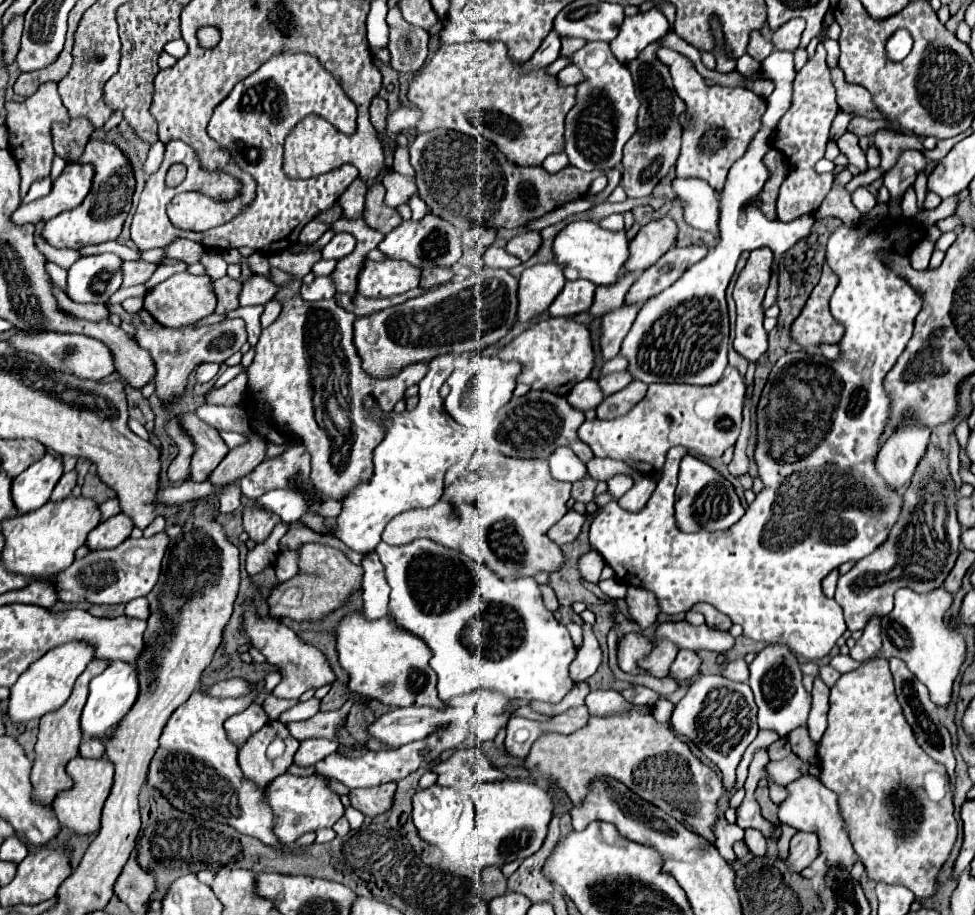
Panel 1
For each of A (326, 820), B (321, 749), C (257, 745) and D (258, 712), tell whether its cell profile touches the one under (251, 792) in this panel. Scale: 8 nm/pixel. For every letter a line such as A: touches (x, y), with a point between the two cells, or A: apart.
A: touches (274, 820)
B: apart
C: touches (243, 772)
D: touches (227, 720)

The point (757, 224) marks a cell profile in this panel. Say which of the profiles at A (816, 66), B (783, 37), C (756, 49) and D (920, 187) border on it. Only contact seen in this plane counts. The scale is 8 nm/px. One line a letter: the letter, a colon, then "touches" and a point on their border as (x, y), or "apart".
A: touches (786, 111)
B: touches (784, 50)
C: touches (768, 55)
D: apart

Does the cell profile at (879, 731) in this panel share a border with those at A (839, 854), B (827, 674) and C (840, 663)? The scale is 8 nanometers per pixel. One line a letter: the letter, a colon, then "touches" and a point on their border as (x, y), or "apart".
A: touches (841, 812)
B: touches (835, 682)
C: touches (854, 669)

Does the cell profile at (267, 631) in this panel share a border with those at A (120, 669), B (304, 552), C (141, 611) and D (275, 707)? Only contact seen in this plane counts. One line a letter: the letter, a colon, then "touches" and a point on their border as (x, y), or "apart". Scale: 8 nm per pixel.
A: apart
B: touches (273, 616)
C: apart
D: touches (283, 698)

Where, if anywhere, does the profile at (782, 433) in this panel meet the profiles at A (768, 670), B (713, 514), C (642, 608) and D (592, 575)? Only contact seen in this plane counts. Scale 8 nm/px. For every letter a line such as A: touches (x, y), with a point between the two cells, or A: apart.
A: touches (785, 645)
B: touches (675, 503)
C: touches (649, 591)
D: touches (599, 555)

